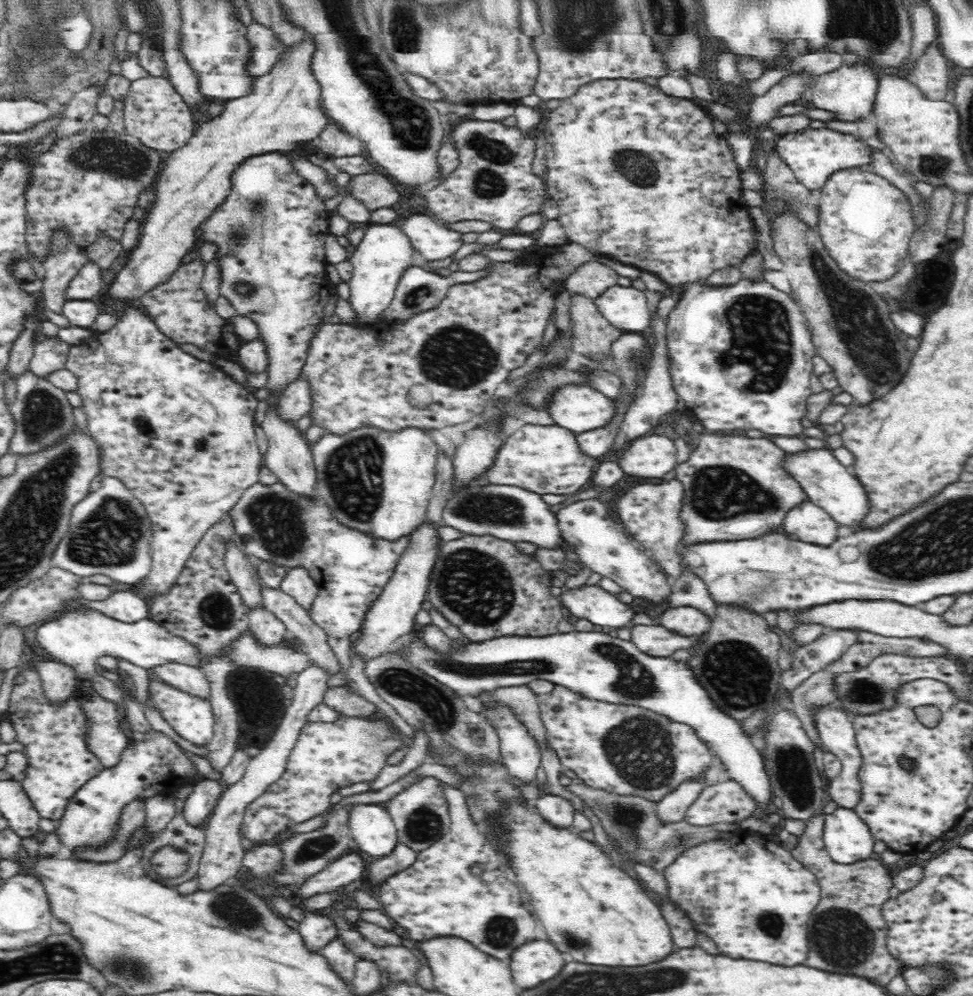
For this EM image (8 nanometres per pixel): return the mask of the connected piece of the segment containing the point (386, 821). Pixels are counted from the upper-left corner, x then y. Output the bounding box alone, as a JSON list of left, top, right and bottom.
[348,804,398,856]

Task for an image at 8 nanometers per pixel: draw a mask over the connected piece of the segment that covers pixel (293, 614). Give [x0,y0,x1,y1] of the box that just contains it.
[261,583,342,676]

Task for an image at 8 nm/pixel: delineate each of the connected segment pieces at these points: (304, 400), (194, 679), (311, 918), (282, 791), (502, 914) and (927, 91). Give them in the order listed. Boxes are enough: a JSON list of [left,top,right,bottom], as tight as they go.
[[277,379,311,422],[152,662,212,701],[298,911,337,952],[241,713,401,845],[375,784,535,958],[909,40,950,100]]

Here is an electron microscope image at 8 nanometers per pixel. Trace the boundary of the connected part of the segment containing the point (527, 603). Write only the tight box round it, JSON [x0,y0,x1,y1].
[428,535,564,643]

